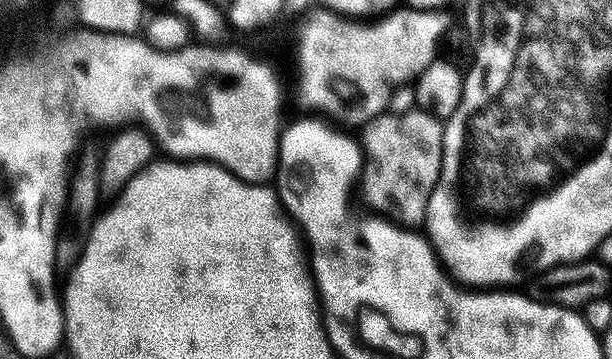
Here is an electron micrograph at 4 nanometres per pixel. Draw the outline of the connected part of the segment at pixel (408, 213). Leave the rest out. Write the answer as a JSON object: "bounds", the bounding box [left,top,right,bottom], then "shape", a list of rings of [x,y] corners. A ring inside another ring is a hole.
{"bounds":[360,110,443,230],"shape":[[[413,110],[414,112],[387,111],[385,114],[375,116],[361,129],[360,147],[364,157],[360,173],[360,188],[362,184],[362,200],[367,204],[367,209],[378,214],[386,214],[398,200],[399,225],[411,230],[417,229],[425,221],[428,198],[440,178],[442,165],[442,130],[443,121],[436,116],[429,116],[427,112]]]}

